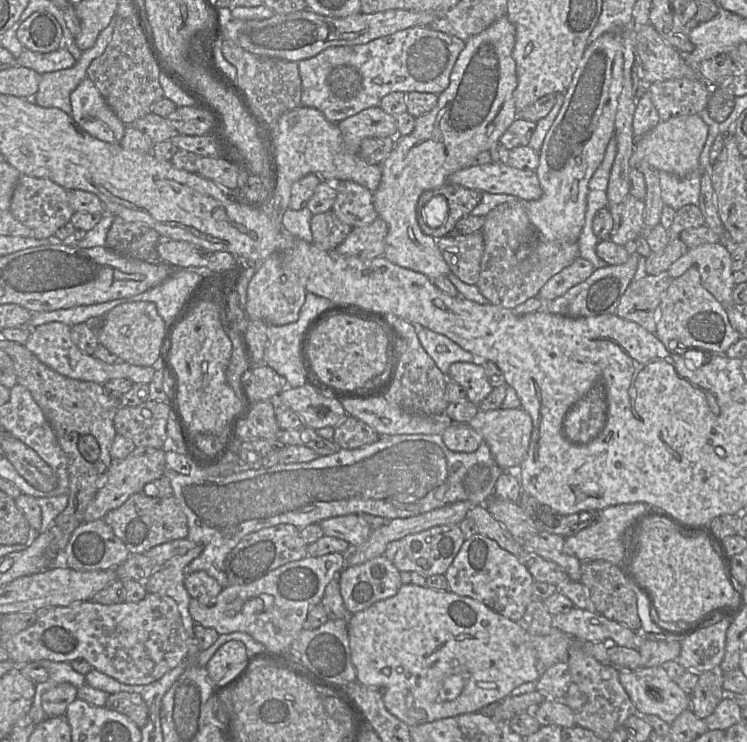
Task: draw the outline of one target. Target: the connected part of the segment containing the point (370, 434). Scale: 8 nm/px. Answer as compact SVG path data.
M347 415L335 427L333 440L342 449L356 449L376 442L381 435L360 419Z

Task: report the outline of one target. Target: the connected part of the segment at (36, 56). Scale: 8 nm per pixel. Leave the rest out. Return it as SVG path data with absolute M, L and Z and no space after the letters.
M59 48L49 53L39 53L24 49L15 60L15 65L34 70L40 75L68 69L74 66L76 59L66 48Z

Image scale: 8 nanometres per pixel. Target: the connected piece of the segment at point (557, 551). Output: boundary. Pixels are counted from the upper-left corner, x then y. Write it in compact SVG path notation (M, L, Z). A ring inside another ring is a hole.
M540 532L522 543L526 555L538 555L559 565L573 582L580 581L581 561L564 551L565 538L561 535Z

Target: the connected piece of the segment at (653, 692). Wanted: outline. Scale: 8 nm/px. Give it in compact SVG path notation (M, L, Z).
M664 666L619 670L619 680L641 716L656 715L671 724L684 710L690 708L690 695L670 678Z

